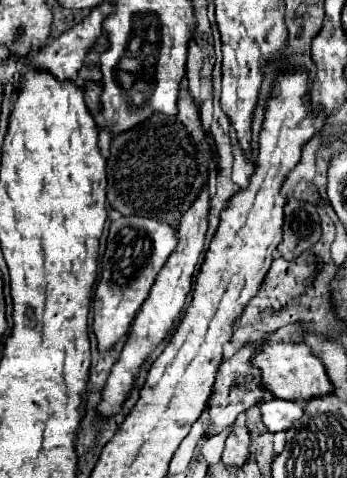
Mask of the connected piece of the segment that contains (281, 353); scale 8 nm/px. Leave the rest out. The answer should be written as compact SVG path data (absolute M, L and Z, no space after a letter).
M267 339L253 351L251 363L261 371L261 385L279 399L307 403L311 397L327 395L331 389L331 381L325 373L323 363L311 353L305 343L281 343Z

